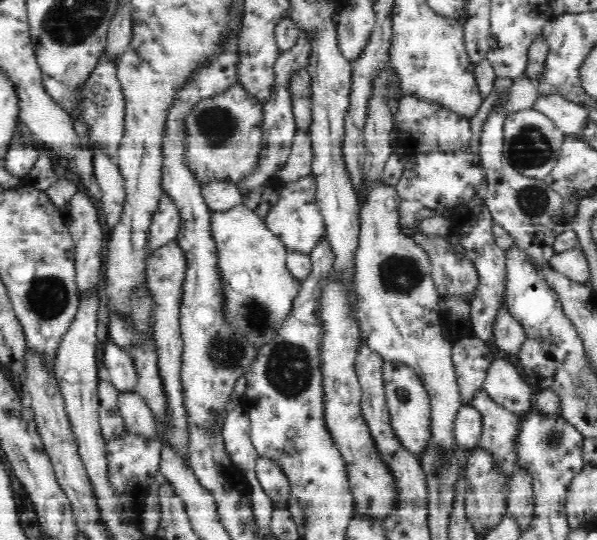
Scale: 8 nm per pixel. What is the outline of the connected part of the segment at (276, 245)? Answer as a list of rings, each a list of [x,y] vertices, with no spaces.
[[[242,204],[228,207],[226,210],[211,211],[210,220],[211,233],[218,248],[223,283],[228,287],[229,320],[235,324],[241,334],[248,335],[248,339],[259,348],[275,340],[276,332],[284,324],[288,312],[292,310],[292,301],[300,288],[300,283],[292,279],[286,269],[289,252],[282,245],[280,238],[254,212]]]

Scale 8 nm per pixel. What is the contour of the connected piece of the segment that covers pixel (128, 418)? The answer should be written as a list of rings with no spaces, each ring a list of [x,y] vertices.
[[[126,390],[119,392],[117,403],[125,424],[125,430],[155,437],[152,413],[144,399],[135,391]]]

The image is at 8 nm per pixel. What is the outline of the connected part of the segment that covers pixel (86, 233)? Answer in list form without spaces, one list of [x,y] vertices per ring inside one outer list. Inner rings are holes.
[[[79,189],[67,202],[66,208],[62,213],[63,219],[76,242],[77,286],[80,290],[90,290],[93,286],[98,286],[100,268],[103,264],[101,242],[104,230],[100,227],[101,216],[96,211],[96,204],[92,202],[92,198]]]

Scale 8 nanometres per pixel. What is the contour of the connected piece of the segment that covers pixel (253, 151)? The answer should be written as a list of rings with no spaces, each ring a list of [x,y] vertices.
[[[238,83],[236,86],[232,86],[231,89],[228,89],[226,93],[221,94],[219,97],[210,98],[210,100],[200,102],[198,108],[194,110],[194,114],[192,114],[191,118],[188,118],[188,163],[192,167],[192,170],[195,171],[196,177],[199,178],[200,184],[208,179],[224,179],[228,181],[232,181],[238,183],[240,180],[246,180],[246,178],[250,178],[252,174],[256,174],[260,169],[260,162],[263,160],[263,141],[264,141],[264,115],[263,115],[263,105],[260,102],[259,98],[256,97],[255,94],[247,93],[247,90]]]

